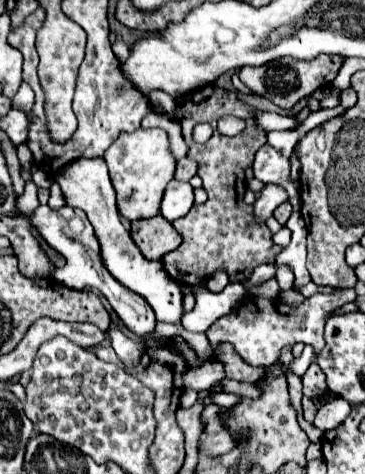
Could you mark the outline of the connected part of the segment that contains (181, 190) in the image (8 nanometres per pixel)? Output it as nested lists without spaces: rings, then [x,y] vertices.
[[[171,180],[163,194],[161,202],[161,216],[169,222],[185,216],[193,206],[193,186],[187,182]]]

